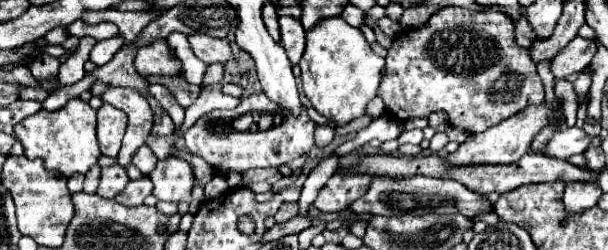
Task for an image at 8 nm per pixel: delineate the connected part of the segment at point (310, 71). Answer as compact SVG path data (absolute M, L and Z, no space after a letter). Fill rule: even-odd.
M342 17L324 19L306 31L306 51L300 61L302 87L310 105L336 127L366 115L366 105L378 93L382 67L384 59L370 49L362 31L348 25Z

